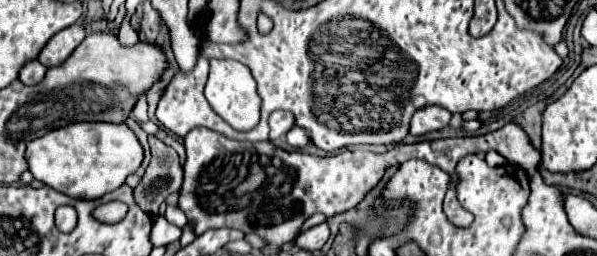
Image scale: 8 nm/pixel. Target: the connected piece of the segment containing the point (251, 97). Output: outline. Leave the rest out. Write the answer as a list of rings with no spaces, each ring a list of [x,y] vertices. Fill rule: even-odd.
[[[211,58],[211,70],[209,70],[207,86],[205,86],[205,98],[211,104],[211,108],[237,130],[251,130],[255,126],[255,122],[259,122],[261,102],[259,102],[255,80],[253,80],[249,68],[237,60]]]

